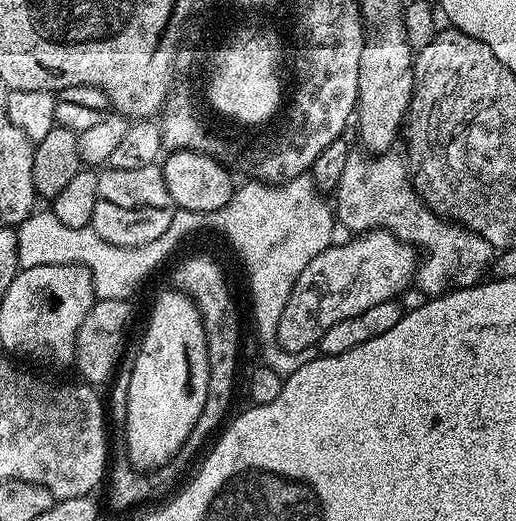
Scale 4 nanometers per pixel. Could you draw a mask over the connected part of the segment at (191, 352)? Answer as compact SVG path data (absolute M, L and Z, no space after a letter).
M170 291L156 298L131 377L125 380L125 455L139 470L160 468L181 450L195 426L199 408L203 408L203 388L207 388L207 360L199 316L195 316L195 308L187 304L186 292Z

